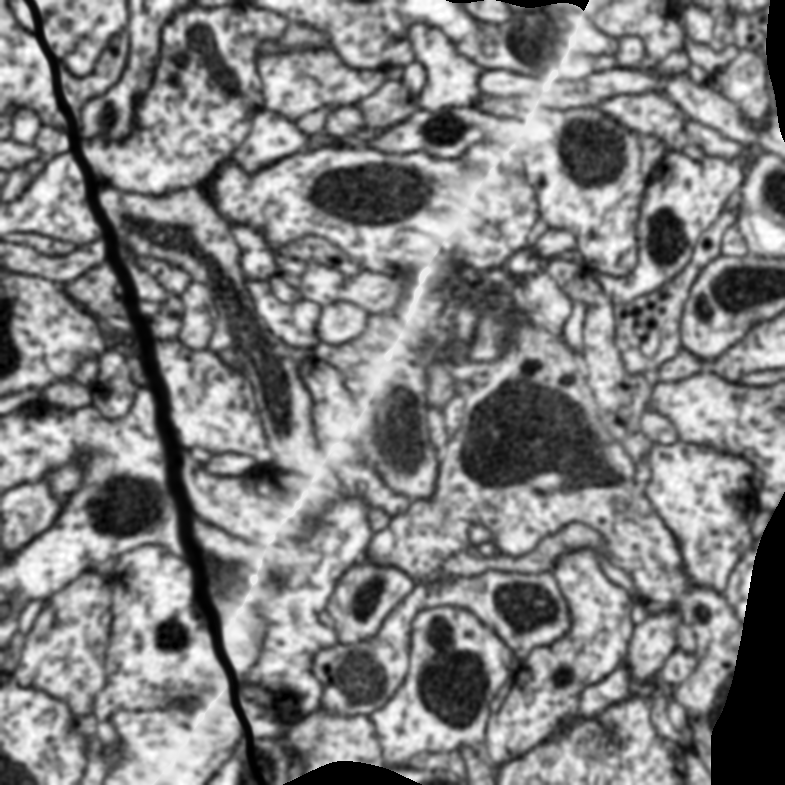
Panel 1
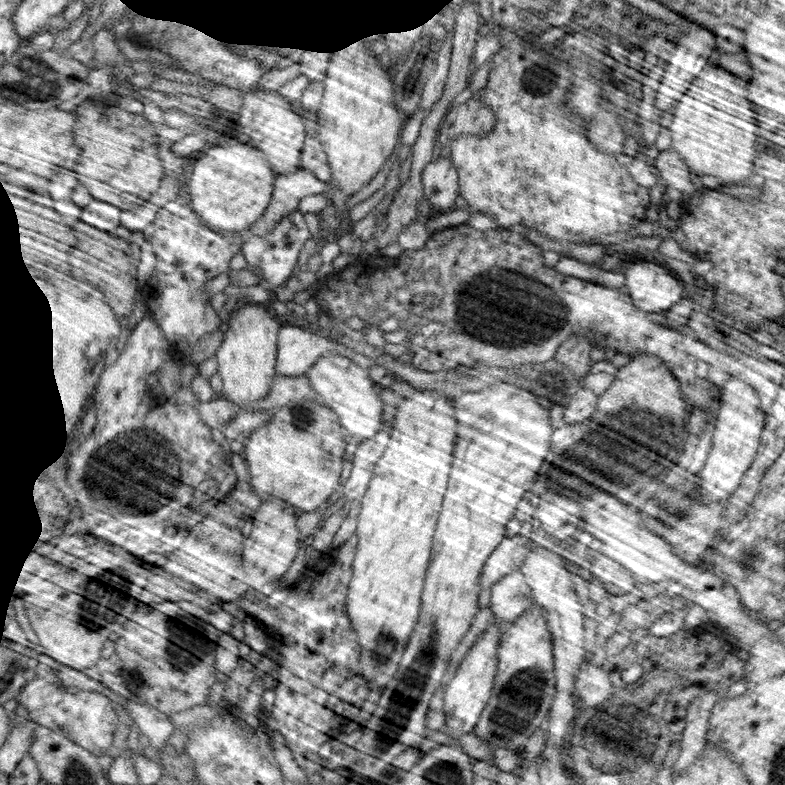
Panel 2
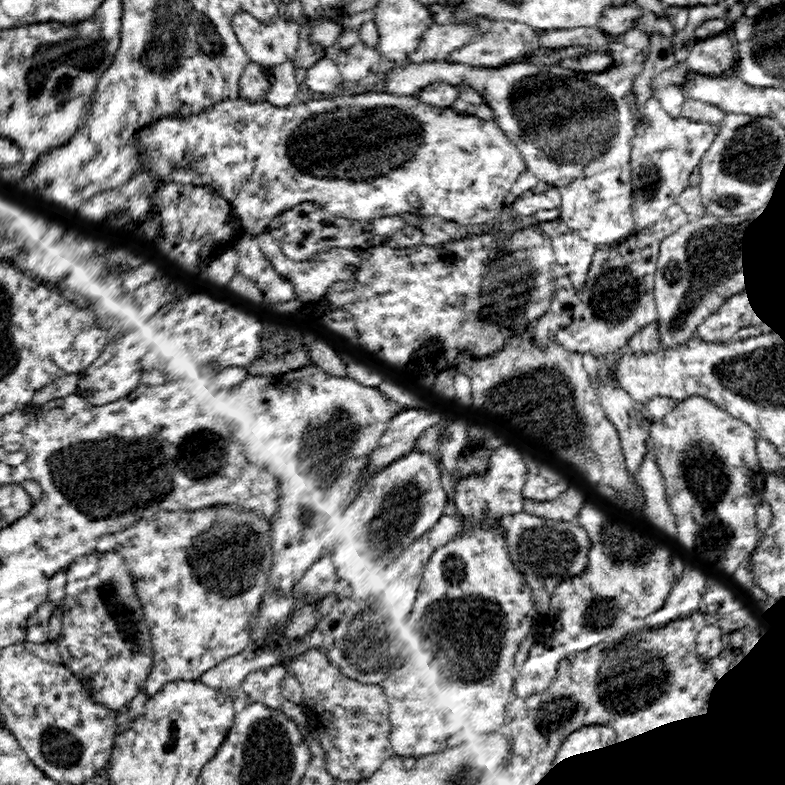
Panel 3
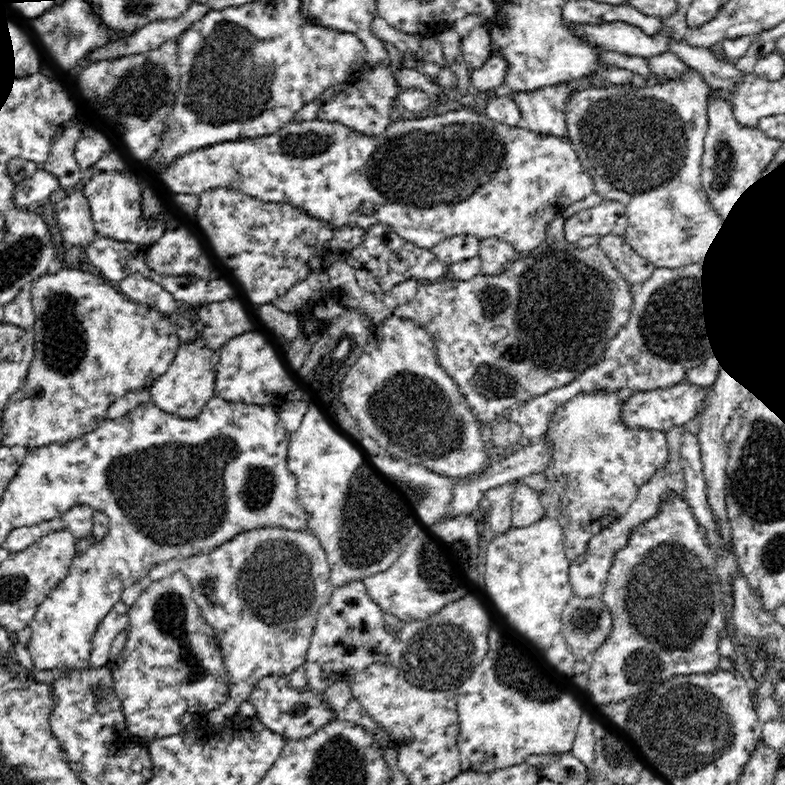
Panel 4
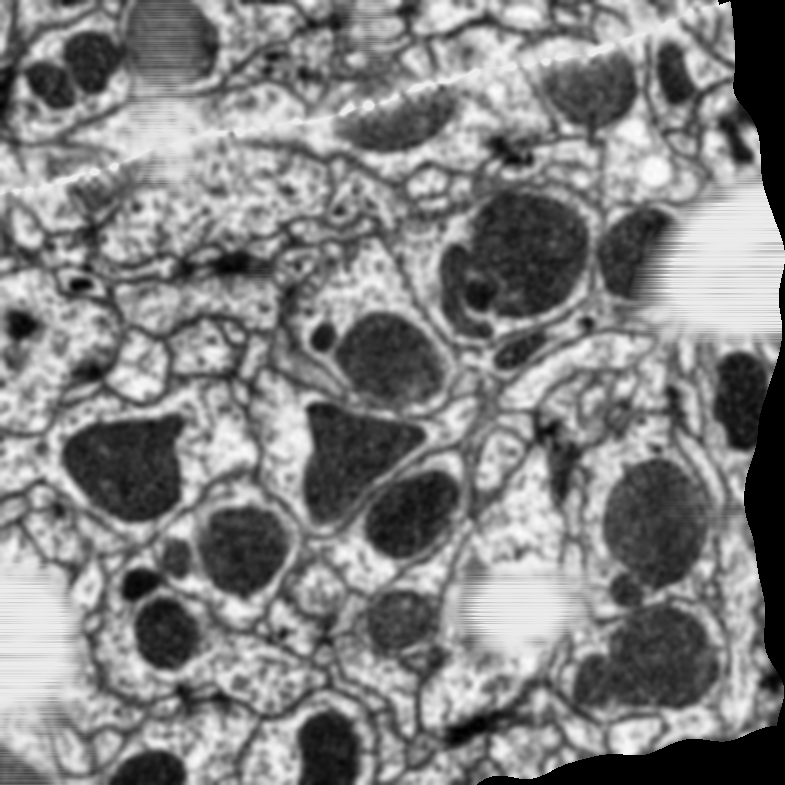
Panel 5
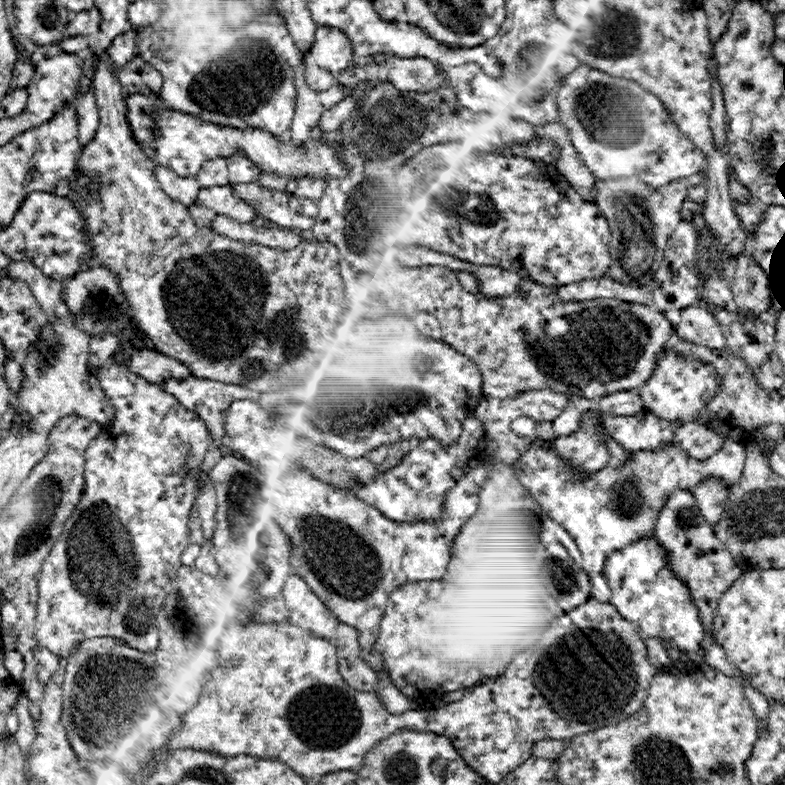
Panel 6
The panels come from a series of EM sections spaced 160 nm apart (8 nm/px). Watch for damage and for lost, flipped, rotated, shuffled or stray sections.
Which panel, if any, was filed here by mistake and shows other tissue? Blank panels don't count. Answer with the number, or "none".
2

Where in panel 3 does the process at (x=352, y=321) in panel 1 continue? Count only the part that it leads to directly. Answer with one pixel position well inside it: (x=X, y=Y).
(x=313, y=275)

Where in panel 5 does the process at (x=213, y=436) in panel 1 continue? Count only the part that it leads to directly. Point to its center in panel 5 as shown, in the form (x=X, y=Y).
(x=198, y=349)

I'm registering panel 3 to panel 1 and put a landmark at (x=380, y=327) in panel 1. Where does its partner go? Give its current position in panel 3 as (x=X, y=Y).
(x=384, y=273)

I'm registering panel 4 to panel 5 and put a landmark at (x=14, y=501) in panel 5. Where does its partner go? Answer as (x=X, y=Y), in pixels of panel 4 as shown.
(x=50, y=518)

